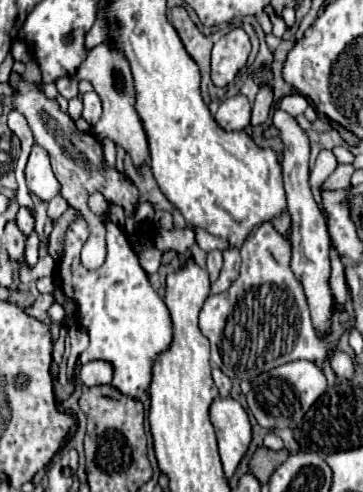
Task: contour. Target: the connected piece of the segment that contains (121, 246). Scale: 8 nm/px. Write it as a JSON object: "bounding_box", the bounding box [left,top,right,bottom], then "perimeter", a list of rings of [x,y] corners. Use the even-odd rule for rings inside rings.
{"bounding_box":[56,218,172,398],"perimeter":[[[78,218],[68,228],[64,256],[56,268],[56,278],[66,296],[78,304],[78,320],[90,336],[90,346],[80,354],[80,362],[110,362],[114,368],[112,386],[124,396],[140,398],[150,388],[156,358],[172,344],[172,318],[164,300],[150,286],[148,276],[140,268],[138,256],[134,254],[122,228],[106,220],[106,230],[106,264],[92,272],[80,262],[80,252],[90,232],[84,218]]]}

